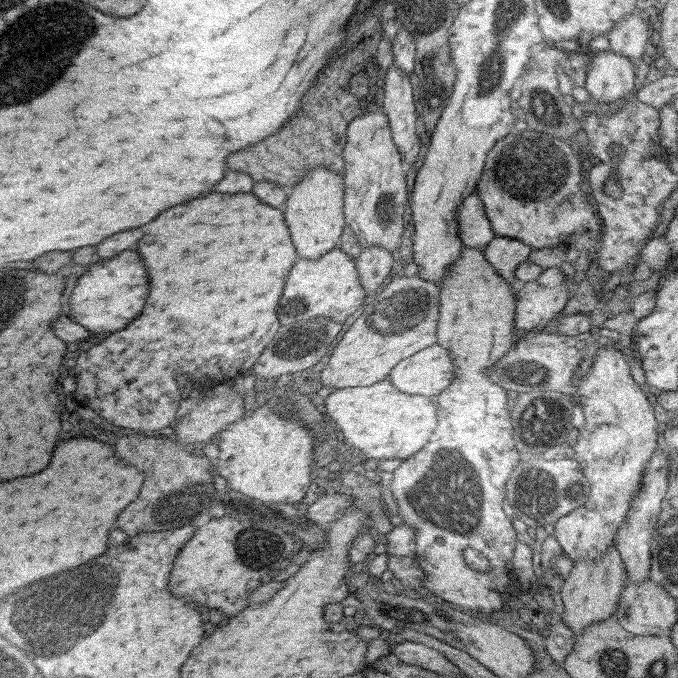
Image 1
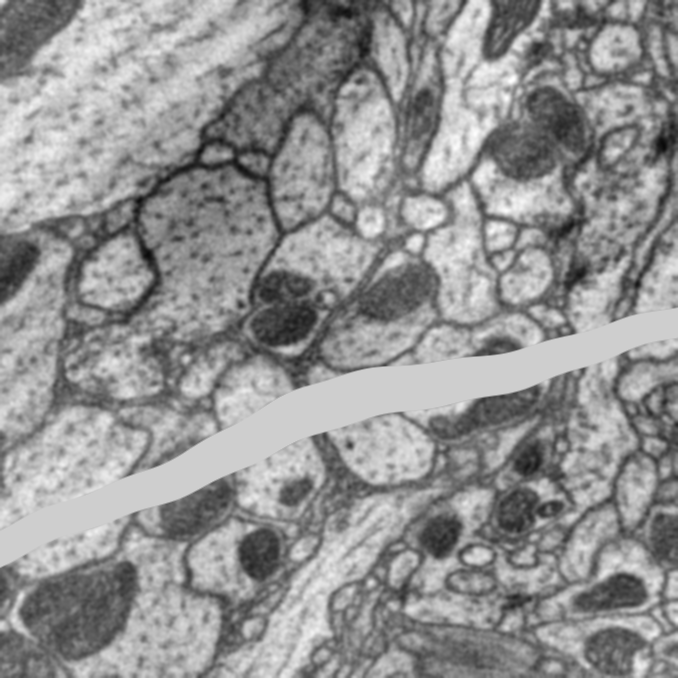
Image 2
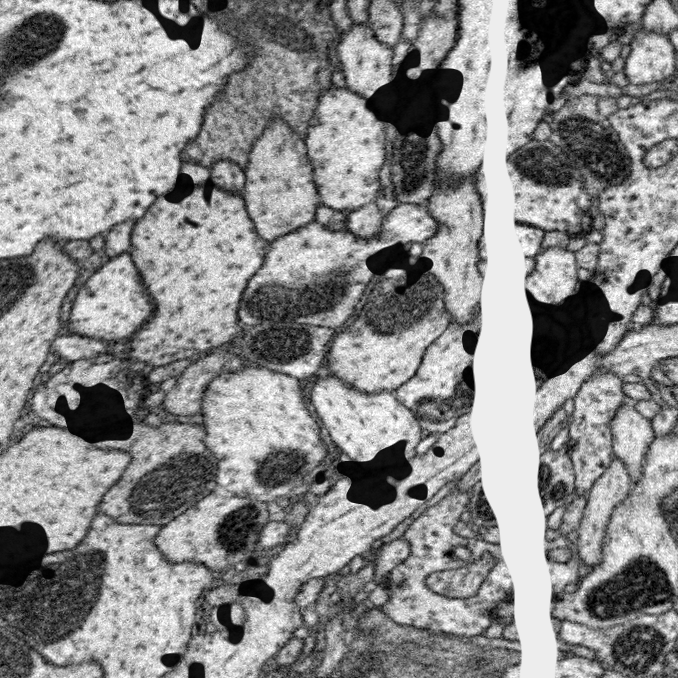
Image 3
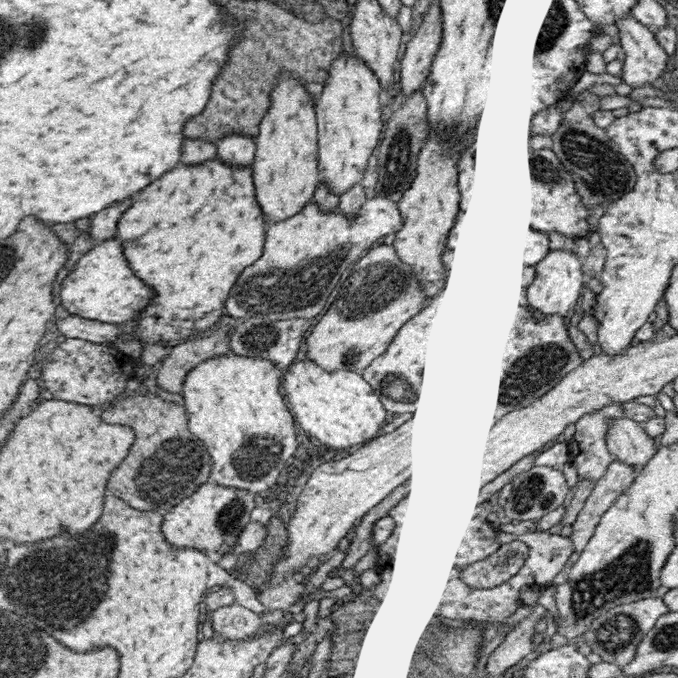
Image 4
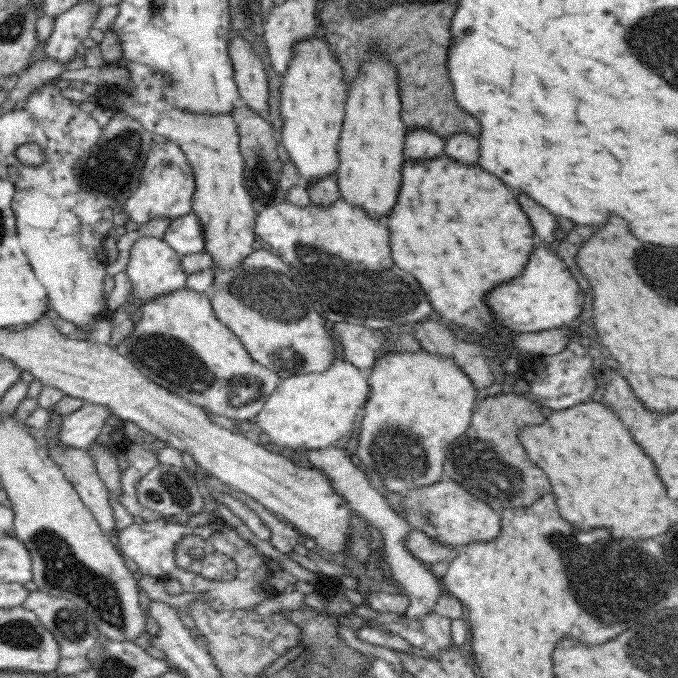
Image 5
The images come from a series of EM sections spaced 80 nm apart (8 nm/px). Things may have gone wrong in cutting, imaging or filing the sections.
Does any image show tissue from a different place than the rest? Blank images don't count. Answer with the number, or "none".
none

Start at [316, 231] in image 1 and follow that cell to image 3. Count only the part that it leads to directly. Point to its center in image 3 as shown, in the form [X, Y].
[279, 201]

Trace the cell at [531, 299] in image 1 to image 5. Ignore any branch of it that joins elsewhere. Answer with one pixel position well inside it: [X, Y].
[155, 270]

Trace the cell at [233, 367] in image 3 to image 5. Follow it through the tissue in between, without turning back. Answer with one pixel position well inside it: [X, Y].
[433, 336]

